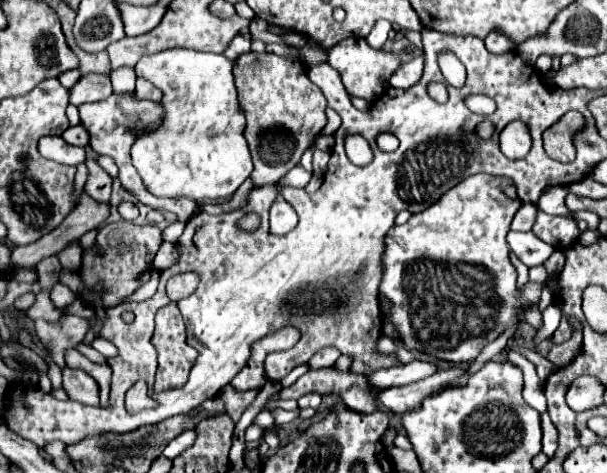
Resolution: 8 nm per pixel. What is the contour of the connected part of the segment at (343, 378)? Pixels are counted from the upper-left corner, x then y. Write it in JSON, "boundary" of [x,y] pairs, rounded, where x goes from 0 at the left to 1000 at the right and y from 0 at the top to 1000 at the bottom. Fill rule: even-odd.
{"boundary":[[[549,778],[509,782],[499,791],[483,816],[463,820],[446,837],[443,850],[453,846],[493,846],[499,833],[526,829],[526,833],[552,833],[558,837],[578,867],[588,871],[618,871],[621,867],[621,825],[608,816],[601,795],[582,786],[555,786]]]}

